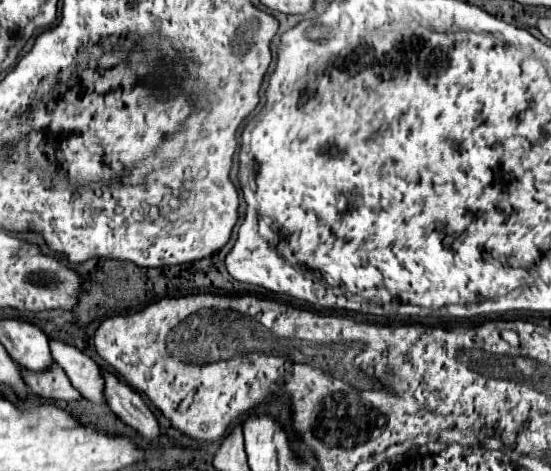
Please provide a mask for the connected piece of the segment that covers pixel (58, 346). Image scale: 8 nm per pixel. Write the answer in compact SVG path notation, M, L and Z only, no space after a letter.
M51 340L51 350L55 362L65 370L71 384L81 392L85 400L93 404L107 404L103 374L89 356L79 352L75 346L57 340Z

